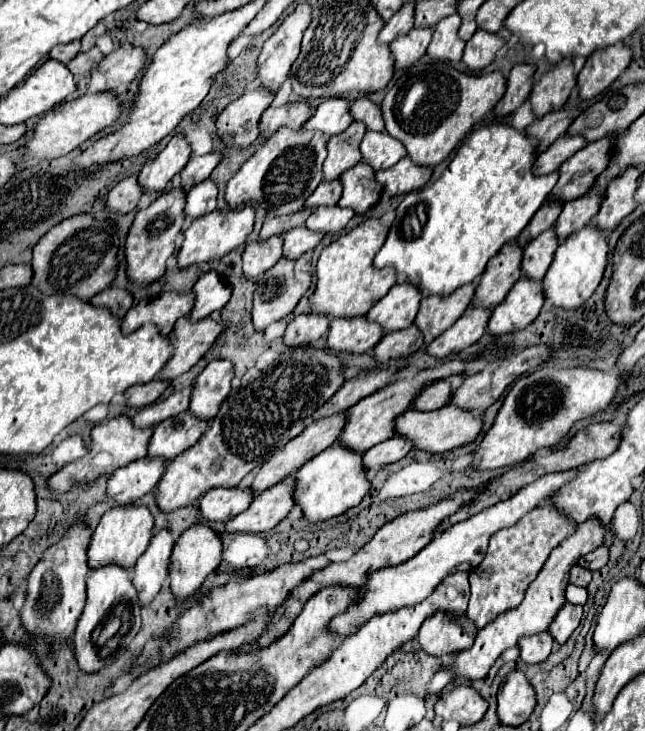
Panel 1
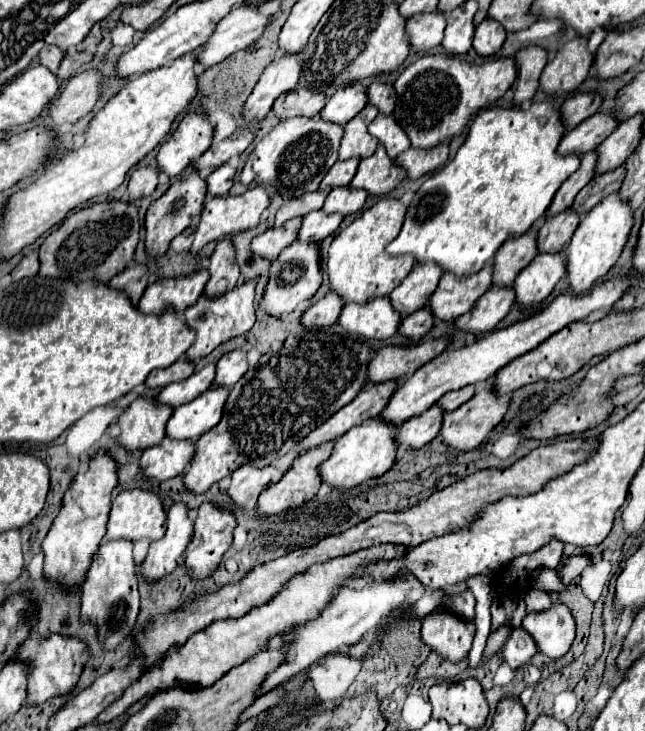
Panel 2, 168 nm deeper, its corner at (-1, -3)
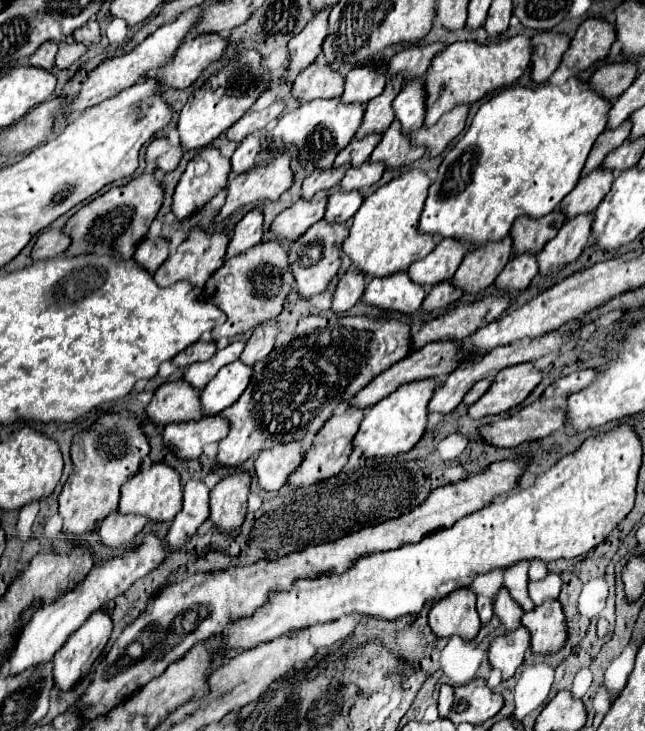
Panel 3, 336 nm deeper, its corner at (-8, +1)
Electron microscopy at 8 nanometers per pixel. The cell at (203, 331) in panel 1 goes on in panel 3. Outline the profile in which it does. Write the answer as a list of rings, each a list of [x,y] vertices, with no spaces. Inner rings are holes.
[[[267,240],[243,254],[237,254],[223,262],[219,270],[205,284],[205,292],[211,292],[213,304],[227,314],[227,324],[215,328],[211,338],[217,342],[221,338],[233,338],[239,330],[247,332],[253,326],[263,324],[265,320],[273,320],[281,314],[287,296],[295,290],[295,278],[291,266],[287,264],[287,252],[283,250],[279,240]],[[237,318],[237,322],[235,322]]]

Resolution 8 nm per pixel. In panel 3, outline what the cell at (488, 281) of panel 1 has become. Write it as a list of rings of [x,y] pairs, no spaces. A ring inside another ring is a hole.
[[[555,208],[551,216],[541,216],[539,220],[529,216],[519,216],[519,220],[515,220],[511,228],[513,254],[541,252],[541,248],[559,232],[563,222],[565,222],[565,214],[559,208]]]

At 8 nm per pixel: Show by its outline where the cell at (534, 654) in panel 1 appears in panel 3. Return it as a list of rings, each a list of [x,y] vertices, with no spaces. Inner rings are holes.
[[[523,626],[491,640],[487,660],[493,668],[501,670],[503,680],[511,678],[515,674],[515,670],[523,664],[525,652],[529,650],[527,644],[529,644],[527,628],[523,628]]]

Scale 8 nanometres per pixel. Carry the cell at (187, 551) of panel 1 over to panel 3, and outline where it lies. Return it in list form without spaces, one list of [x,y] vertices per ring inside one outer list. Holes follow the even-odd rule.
[[[231,472],[211,490],[209,520],[221,532],[231,532],[243,524],[247,512],[249,484],[251,484],[251,474]]]

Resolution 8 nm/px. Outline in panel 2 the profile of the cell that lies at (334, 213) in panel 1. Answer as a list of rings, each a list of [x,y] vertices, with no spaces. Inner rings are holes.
[[[334,188],[324,206],[322,212],[324,214],[340,214],[340,216],[350,216],[356,214],[364,202],[366,202],[366,192],[364,190],[348,190],[348,188]]]

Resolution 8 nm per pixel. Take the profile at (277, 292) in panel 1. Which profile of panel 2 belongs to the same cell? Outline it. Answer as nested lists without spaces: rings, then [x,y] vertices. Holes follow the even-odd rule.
[[[294,242],[288,248],[284,248],[280,252],[280,256],[276,260],[272,260],[270,266],[270,280],[266,284],[264,296],[260,300],[260,308],[272,316],[272,318],[282,318],[286,314],[290,314],[300,302],[310,300],[316,290],[322,284],[322,270],[320,270],[320,254],[318,254],[318,246],[316,244],[300,244]]]

